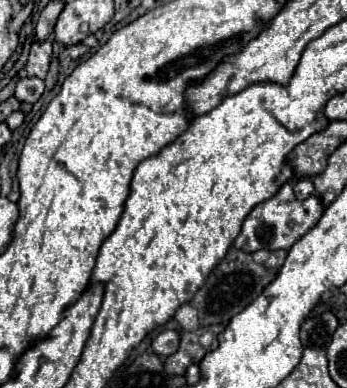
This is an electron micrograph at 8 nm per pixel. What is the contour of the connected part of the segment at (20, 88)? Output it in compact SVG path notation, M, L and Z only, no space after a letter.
M24 77L16 83L16 99L36 103L44 91L44 81L40 77Z

